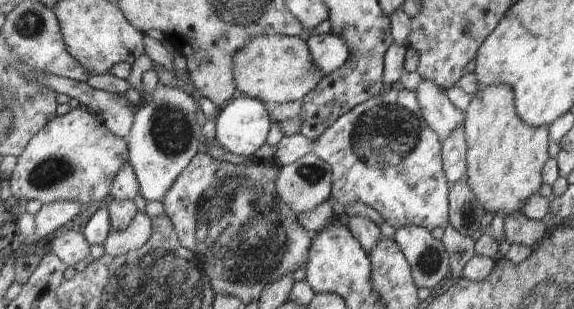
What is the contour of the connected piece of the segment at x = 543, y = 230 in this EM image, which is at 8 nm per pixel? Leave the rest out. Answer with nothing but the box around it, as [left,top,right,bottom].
[504,211,552,245]

